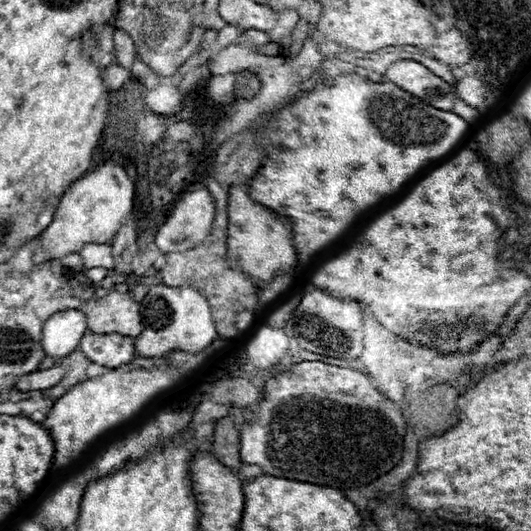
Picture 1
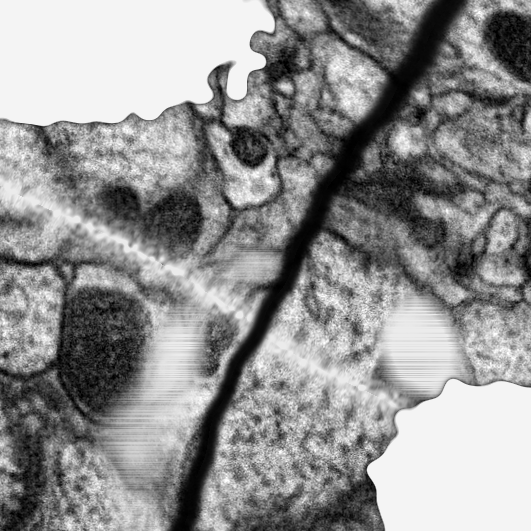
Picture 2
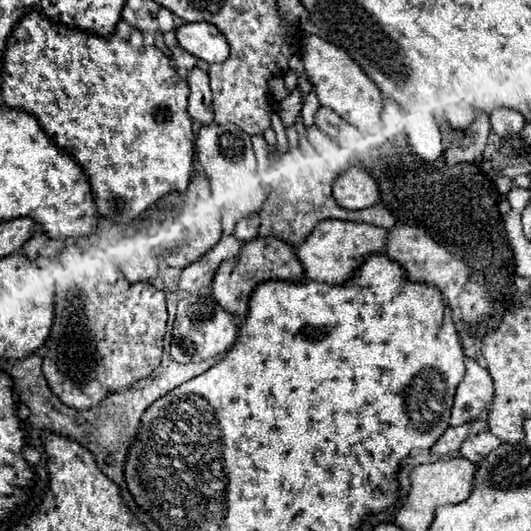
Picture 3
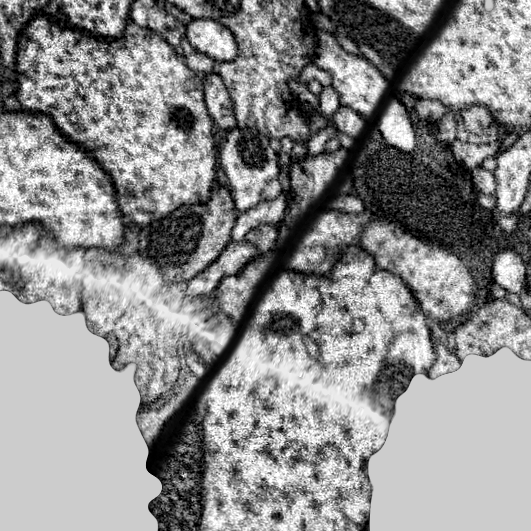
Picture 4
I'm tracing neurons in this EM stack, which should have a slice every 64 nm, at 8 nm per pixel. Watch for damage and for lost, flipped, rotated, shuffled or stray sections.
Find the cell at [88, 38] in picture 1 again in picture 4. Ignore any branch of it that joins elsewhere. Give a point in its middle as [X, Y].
[447, 131]

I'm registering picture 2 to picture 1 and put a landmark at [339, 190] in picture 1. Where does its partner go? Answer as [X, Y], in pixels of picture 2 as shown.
[335, 306]

